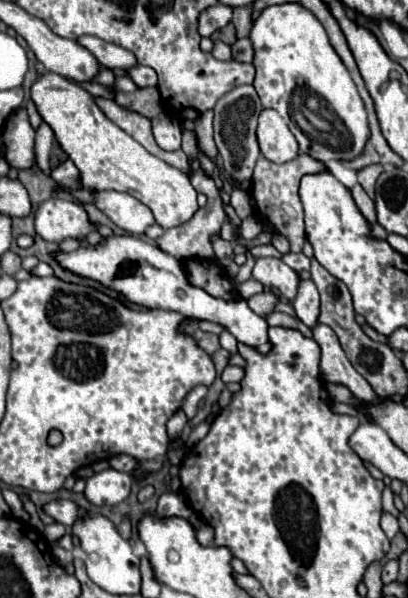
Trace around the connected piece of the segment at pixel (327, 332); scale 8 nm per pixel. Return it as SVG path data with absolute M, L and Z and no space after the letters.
M315 325L311 331L313 331L313 339L321 347L321 377L325 381L347 385L355 397L359 397L361 401L365 401L369 405L379 405L385 401L383 397L379 397L373 391L373 387L367 383L367 379L363 379L353 369L345 351L339 347L339 339L331 331L331 327Z

